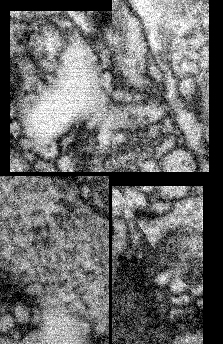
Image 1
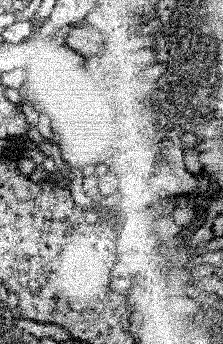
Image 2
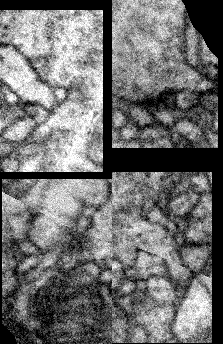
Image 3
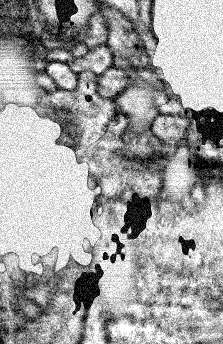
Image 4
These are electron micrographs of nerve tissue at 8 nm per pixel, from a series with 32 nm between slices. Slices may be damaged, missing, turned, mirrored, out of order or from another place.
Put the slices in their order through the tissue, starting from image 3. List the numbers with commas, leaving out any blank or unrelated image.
3, 2, 4, 1

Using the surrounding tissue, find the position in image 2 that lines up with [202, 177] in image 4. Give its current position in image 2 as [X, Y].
[23, 151]

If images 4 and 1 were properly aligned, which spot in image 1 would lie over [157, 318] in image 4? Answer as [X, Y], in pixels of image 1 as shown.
[5, 205]

